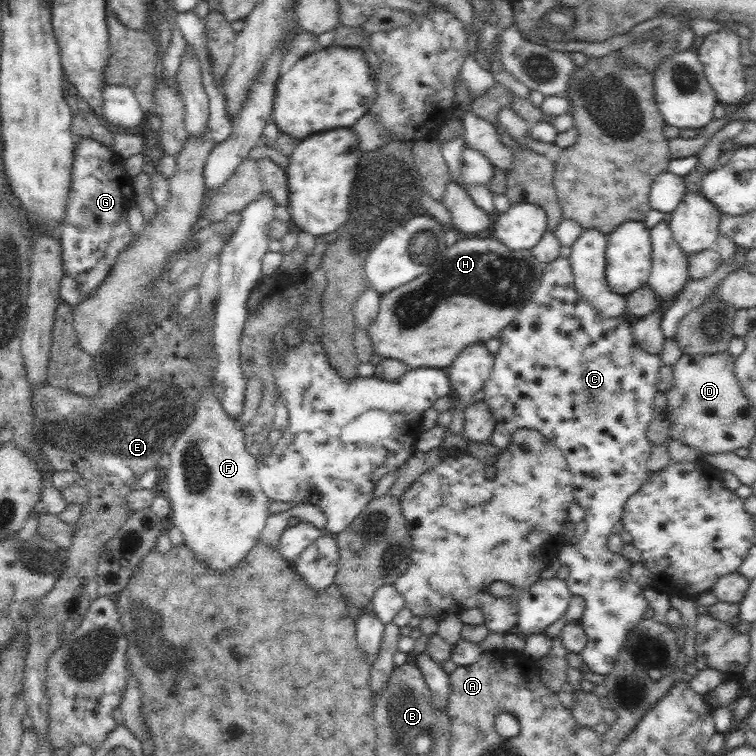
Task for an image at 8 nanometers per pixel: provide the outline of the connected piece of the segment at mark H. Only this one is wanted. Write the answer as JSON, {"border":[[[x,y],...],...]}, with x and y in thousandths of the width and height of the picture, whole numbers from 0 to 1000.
{"border":[[[624,312],[624,315],[616,315],[616,317],[608,315],[608,317],[595,324],[590,333],[585,335],[585,339],[579,340],[574,347],[577,347],[577,349],[570,349],[566,357],[549,370],[528,381],[521,381],[521,384],[513,386],[513,389],[507,389],[504,392],[501,415],[499,417],[497,425],[485,435],[485,442],[495,456],[496,468],[505,471],[508,475],[520,474],[530,476],[533,480],[537,480],[542,488],[552,488],[556,485],[590,488],[601,479],[603,471],[618,458],[624,455],[642,456],[646,450],[659,447],[664,435],[675,430],[675,427],[683,422],[685,411],[705,393],[706,385],[712,381],[714,370],[720,364],[722,352],[722,349],[712,345],[706,340],[702,331],[675,331],[675,328],[671,328],[669,324],[664,323],[657,315],[627,315],[627,312]]]}

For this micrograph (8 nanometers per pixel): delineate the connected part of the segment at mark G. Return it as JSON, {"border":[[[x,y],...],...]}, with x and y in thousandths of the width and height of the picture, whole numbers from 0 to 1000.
{"border":[[[101,181],[101,189],[91,269],[78,299],[77,316],[83,357],[103,374],[111,394],[135,377],[153,349],[155,336],[172,327],[180,310],[167,291],[177,266],[169,254],[173,235],[164,224],[164,210],[123,183]]]}

